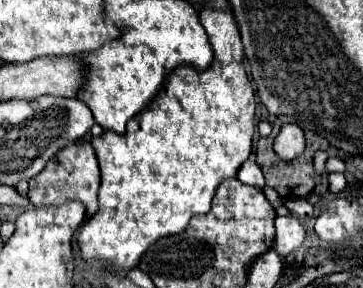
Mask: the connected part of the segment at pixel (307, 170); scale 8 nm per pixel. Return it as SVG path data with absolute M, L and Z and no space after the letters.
M285 116L277 118L277 120L273 122L273 132L271 132L267 138L259 138L255 152L257 152L257 164L261 166L261 170L263 170L263 174L265 174L267 186L271 186L273 190L277 190L283 200L289 200L289 198L303 198L303 196L307 196L307 194L313 192L313 188L315 188L313 162L307 162L307 160L311 160L317 150L327 150L327 148L329 148L329 142L327 142L325 138L321 138L317 132L309 132L309 130L307 130L307 150L305 150L295 162L285 162L285 160L281 160L281 158L273 152L273 140L275 140L279 128L281 128L285 122L287 122Z

